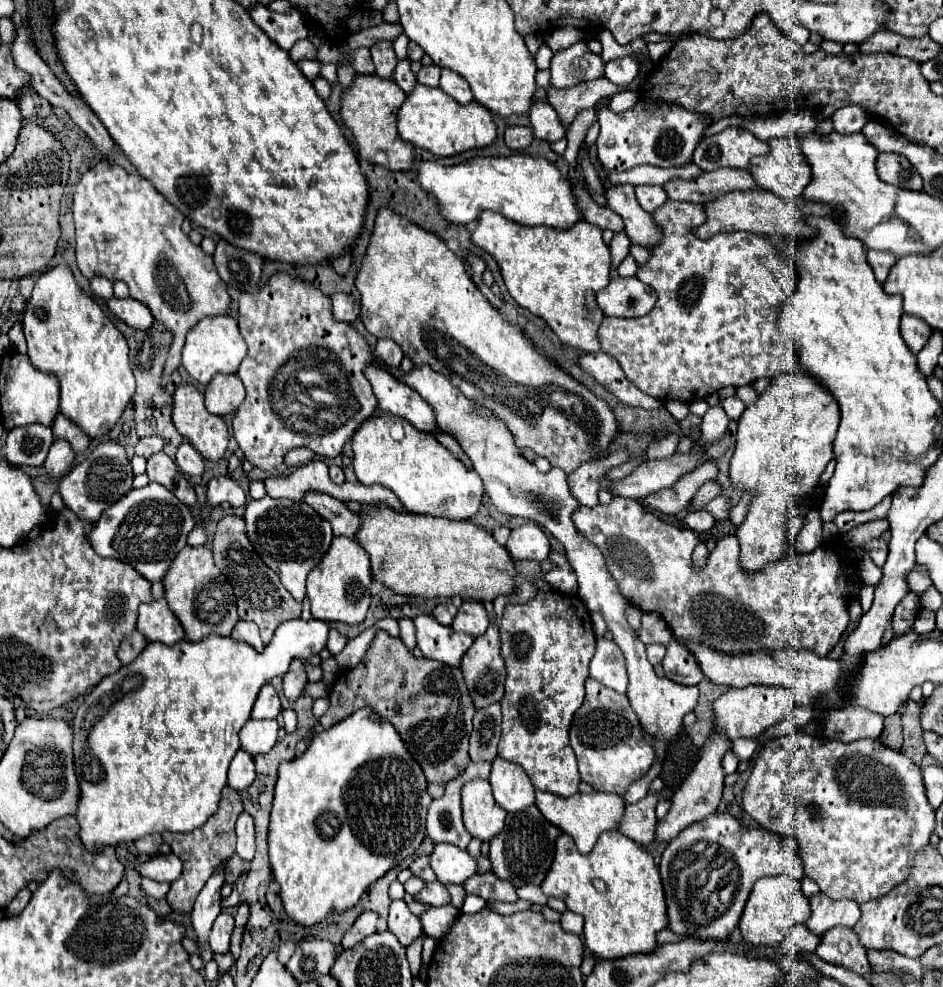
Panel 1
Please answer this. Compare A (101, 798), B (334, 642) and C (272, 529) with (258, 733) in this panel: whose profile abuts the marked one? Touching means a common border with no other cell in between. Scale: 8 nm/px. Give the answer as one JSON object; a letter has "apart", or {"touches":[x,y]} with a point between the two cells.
{"A":{"touches":[239,730]},"B":"apart","C":"apart"}

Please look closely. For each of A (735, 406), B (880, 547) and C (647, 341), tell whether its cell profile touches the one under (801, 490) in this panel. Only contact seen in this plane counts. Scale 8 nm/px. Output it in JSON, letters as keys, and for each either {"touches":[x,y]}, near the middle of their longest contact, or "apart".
{"A":{"touches":[741,414]},"B":"apart","C":{"touches":[780,372]}}

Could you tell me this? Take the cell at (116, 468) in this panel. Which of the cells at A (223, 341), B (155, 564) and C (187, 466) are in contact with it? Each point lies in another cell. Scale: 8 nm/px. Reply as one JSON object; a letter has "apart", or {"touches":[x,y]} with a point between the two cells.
{"A":"apart","B":{"touches":[111,505]},"C":"apart"}

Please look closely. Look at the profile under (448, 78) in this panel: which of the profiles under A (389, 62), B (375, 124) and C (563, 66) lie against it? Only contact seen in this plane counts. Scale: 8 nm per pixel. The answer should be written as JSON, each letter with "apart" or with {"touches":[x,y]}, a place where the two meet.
{"A":"apart","B":"apart","C":"apart"}

